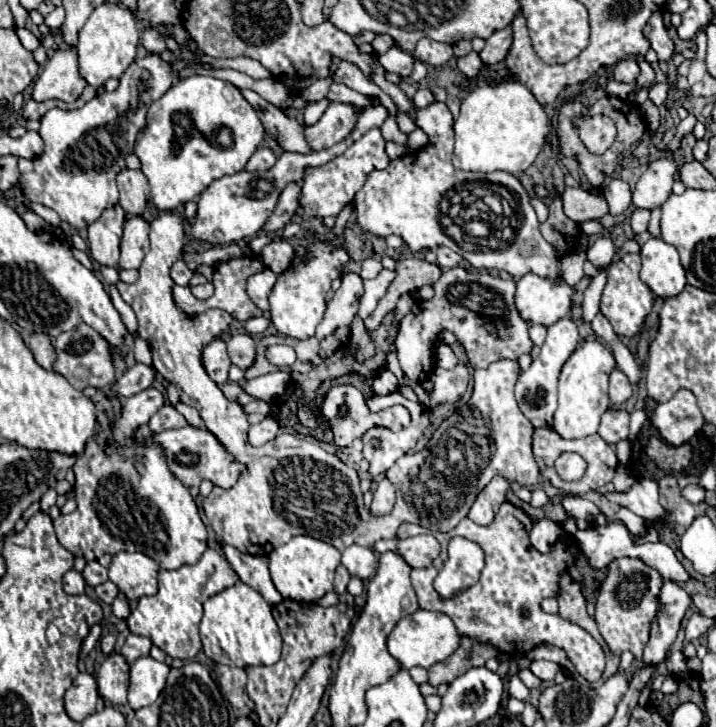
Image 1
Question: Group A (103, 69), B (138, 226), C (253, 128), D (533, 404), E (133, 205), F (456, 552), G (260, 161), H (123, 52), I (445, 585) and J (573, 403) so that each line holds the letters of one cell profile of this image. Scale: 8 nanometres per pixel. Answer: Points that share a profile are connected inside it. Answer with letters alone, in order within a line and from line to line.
A H
B
C
D
E
F I
G
J

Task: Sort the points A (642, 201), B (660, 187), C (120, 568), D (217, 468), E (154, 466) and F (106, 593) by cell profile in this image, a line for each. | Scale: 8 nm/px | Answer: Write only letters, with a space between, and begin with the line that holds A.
A B
C
D
E
F

